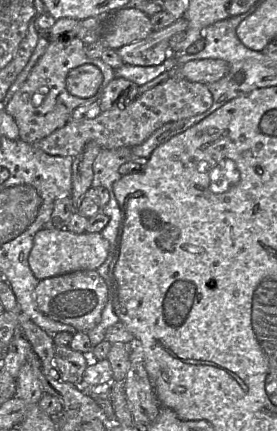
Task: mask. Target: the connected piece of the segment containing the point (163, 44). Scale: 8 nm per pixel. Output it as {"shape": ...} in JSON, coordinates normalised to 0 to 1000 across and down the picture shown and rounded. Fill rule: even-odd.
{"shape":[[[661,39],[592,67],[542,77],[523,90],[422,114],[448,148],[484,153],[560,153],[585,148],[614,130],[614,90],[632,79],[671,72],[679,49]]]}

